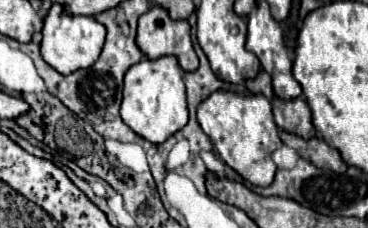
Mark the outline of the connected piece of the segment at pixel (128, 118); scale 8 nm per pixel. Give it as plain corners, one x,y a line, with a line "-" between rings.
162,56
156,60
142,58
138,64
130,66
124,74
124,90
122,90
122,120
142,138
152,144
162,144
174,132
178,132
188,122
186,108
186,90
182,80
184,70
174,56

